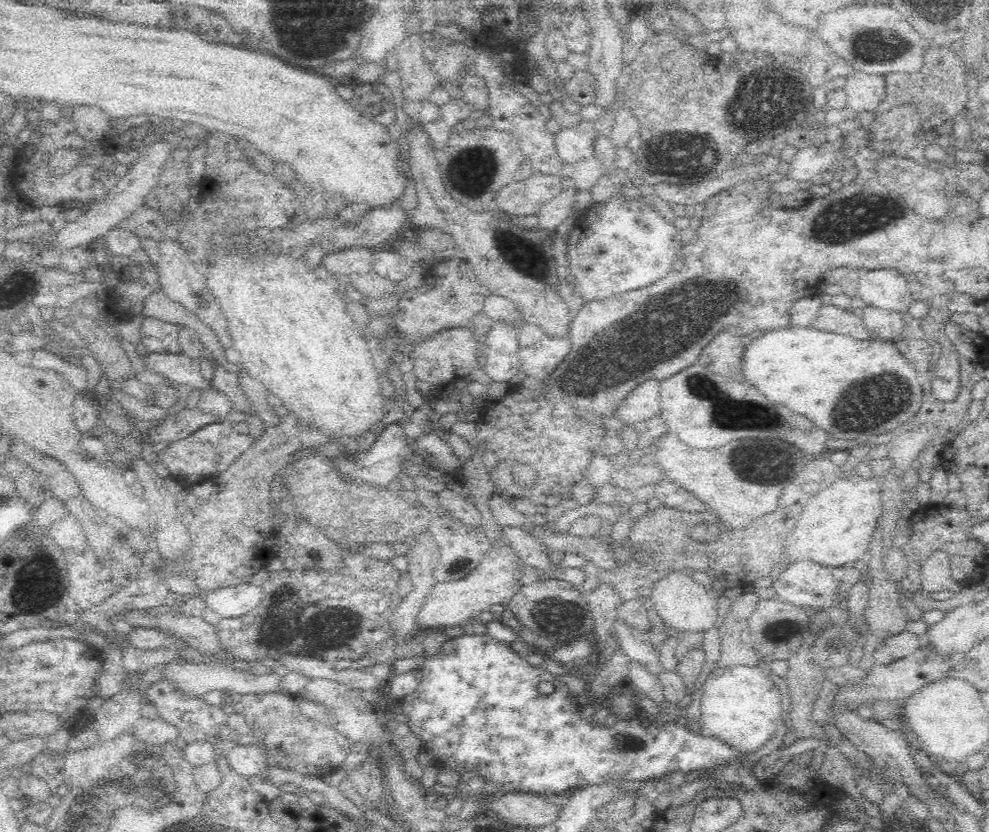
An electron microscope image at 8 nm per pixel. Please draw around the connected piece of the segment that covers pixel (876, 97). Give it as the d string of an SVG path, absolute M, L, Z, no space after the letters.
M856 72L848 78L842 92L845 94L845 107L848 112L855 114L872 112L884 98L884 78Z

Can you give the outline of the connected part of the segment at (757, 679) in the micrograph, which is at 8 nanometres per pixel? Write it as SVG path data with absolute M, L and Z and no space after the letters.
M736 666L724 672L716 672L708 678L708 682L701 682L704 696L700 698L701 716L698 730L704 736L714 736L725 741L730 747L742 753L757 753L772 738L780 720L780 694L778 688L766 678L760 668L754 666Z

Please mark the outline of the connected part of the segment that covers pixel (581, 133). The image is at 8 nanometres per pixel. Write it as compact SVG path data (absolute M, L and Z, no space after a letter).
M585 117L575 126L561 129L558 134L552 134L552 143L554 143L554 151L556 156L564 162L578 162L582 158L592 156L592 140L596 136L592 126L595 123L587 120Z

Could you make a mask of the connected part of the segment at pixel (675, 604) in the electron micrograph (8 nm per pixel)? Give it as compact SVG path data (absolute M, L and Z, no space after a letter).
M669 572L656 581L648 599L648 606L656 609L658 616L670 630L708 630L712 624L720 621L721 615L717 611L716 600L708 596L708 590L700 586L690 574Z

